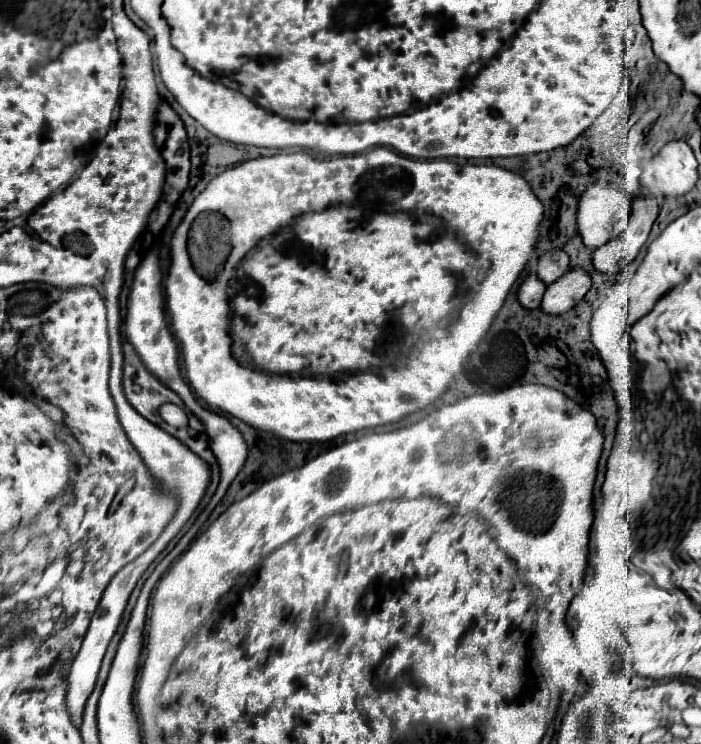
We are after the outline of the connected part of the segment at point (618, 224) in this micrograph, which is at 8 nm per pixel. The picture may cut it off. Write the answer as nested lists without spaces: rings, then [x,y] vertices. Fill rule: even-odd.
[[[603,180],[591,182],[579,198],[577,228],[583,238],[583,244],[589,248],[599,248],[601,244],[619,236],[625,230],[627,218],[629,218],[629,198],[621,190],[619,184],[611,184],[611,182],[603,182]]]

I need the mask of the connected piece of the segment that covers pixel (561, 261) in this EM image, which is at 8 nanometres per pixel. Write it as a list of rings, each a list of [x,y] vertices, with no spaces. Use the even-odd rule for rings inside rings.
[[[549,250],[539,258],[537,276],[545,284],[555,282],[561,274],[565,274],[565,270],[569,270],[569,256],[565,250]]]

